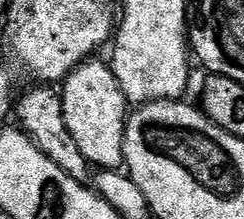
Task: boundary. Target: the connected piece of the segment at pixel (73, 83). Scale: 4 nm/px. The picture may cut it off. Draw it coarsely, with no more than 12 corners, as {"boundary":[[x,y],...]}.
{"boundary":[[91,58],[60,88],[68,134],[98,170],[124,164],[126,95]]}

